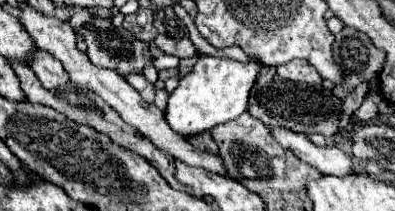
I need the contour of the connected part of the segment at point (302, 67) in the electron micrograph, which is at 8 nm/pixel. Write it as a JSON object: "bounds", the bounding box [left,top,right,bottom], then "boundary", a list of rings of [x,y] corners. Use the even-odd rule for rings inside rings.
{"bounds":[278,60,322,84],"boundary":[[[290,60],[286,64],[280,64],[278,74],[286,80],[294,82],[306,82],[306,84],[320,84],[322,78],[314,66],[310,66],[306,60]]]}

